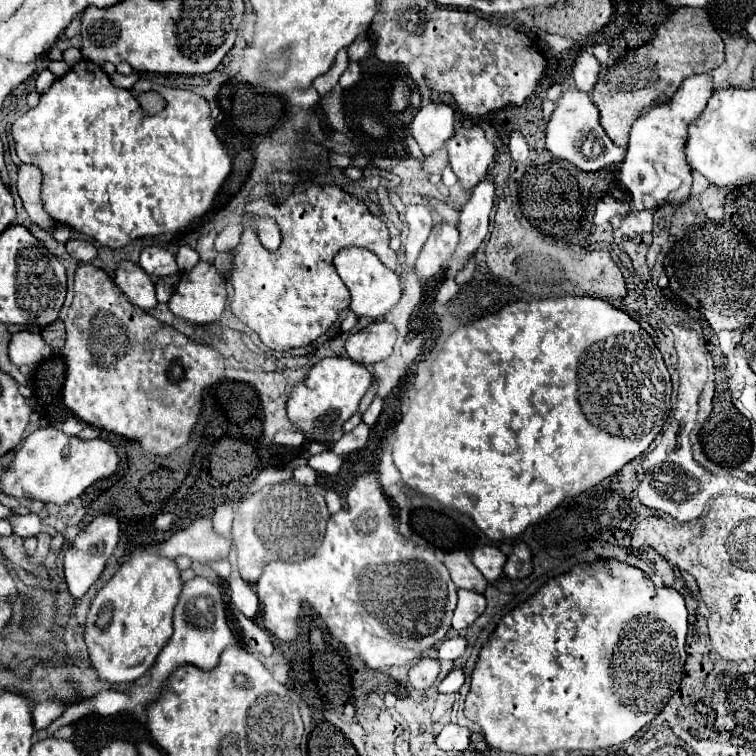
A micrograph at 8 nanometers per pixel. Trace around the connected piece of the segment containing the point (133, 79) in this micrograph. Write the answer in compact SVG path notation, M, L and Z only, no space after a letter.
M114 72L109 75L111 82L117 86L124 89L131 89L133 85L139 80L139 74L136 72L131 73L130 75L122 75L117 72Z

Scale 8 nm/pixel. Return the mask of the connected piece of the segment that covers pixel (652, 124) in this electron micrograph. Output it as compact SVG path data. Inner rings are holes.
M709 74L690 76L679 86L679 90L673 94L673 98L667 104L655 106L645 116L635 120L631 128L627 156L619 172L623 214L653 210L663 204L677 208L687 202L693 184L691 166L685 160L687 126L705 110L711 94L713 94L713 86Z

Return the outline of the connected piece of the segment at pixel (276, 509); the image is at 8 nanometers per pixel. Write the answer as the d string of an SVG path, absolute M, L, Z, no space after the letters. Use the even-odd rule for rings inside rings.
M289 480L265 486L259 492L247 496L239 504L231 528L231 540L237 550L241 578L249 584L255 584L269 562L297 562L311 556L325 536L327 520L329 512L325 498L317 486L305 486Z

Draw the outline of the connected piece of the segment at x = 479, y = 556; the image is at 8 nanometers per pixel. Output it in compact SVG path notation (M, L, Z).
M481 546L471 552L473 564L481 570L481 574L487 578L487 582L497 584L503 578L503 564L507 556L497 546Z

